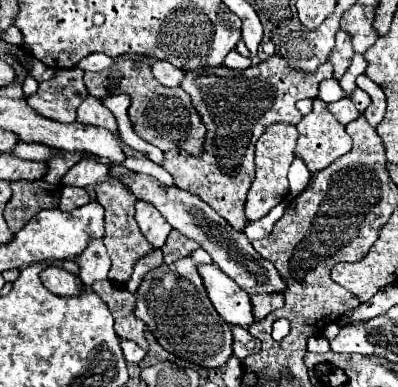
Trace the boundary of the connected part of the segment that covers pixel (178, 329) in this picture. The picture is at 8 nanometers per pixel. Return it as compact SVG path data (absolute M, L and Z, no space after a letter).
M198 247L190 257L150 269L136 291L134 315L146 323L158 345L168 353L206 369L218 369L232 357L232 327L216 315L216 309L200 283L200 275L196 275L200 263L212 263L212 257Z

